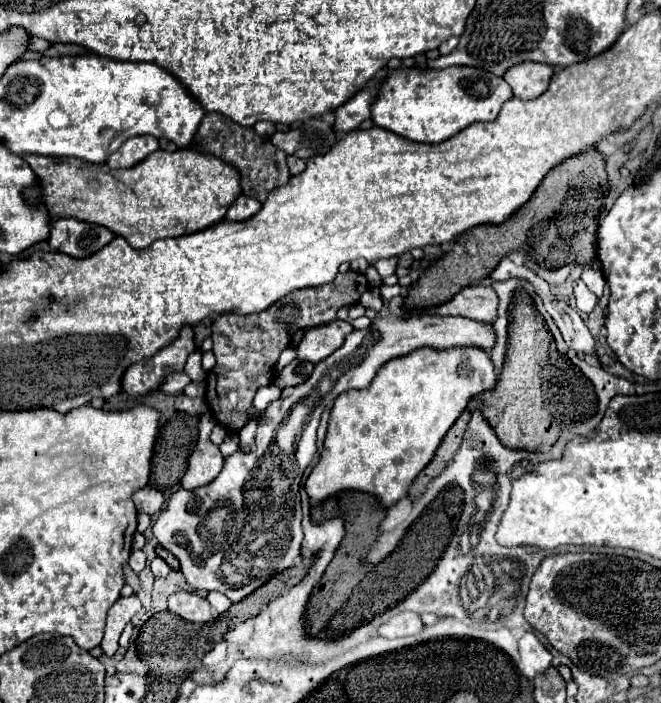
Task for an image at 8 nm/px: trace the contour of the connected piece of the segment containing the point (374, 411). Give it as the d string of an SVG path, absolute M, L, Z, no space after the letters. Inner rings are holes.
M454 346L444 350L423 347L404 358L386 362L368 388L348 390L336 398L320 462L306 480L308 496L312 500L326 500L342 490L362 490L374 494L386 508L390 508L408 494L412 480L432 460L444 434L466 408L468 400L484 390L492 390L494 382L496 370L490 354L478 346Z

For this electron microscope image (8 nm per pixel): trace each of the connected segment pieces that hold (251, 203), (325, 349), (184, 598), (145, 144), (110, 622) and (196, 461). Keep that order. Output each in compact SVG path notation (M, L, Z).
M238 196L234 200L234 204L228 208L228 214L226 218L228 220L248 220L250 216L254 216L258 210L260 210L260 202L254 200L254 198L248 198L248 196Z
M334 320L330 324L324 324L324 326L316 326L316 328L306 330L302 342L296 348L298 358L300 360L306 360L306 362L318 364L320 360L324 360L332 352L336 352L342 346L344 338L352 330L354 328L350 326L350 322L344 322L344 320Z
M176 592L168 598L168 610L178 614L184 620L190 622L210 622L212 620L212 608L210 602L194 592Z
M134 136L126 140L110 158L108 166L110 168L130 168L142 162L148 154L158 150L158 140L154 136Z
M130 596L130 598L120 598L110 610L108 610L108 620L106 620L106 632L104 632L104 640L102 640L102 652L104 656L112 658L118 650L118 640L120 634L124 630L124 626L132 620L134 614L138 614L138 610L142 608L142 602L138 600L138 596Z
M206 412L200 416L200 440L198 440L190 460L188 460L188 470L182 478L182 488L186 488L186 490L206 486L222 470L224 458L222 458L218 446L214 446L208 440L214 426L216 426L216 420L214 420L212 412Z

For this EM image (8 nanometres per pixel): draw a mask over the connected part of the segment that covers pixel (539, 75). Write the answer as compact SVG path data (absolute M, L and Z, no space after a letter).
M520 62L504 72L504 80L520 100L538 98L550 84L554 68L540 62Z

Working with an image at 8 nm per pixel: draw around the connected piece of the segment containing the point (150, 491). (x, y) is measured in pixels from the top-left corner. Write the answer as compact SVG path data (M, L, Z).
M144 486L140 488L134 496L132 496L138 512L146 512L146 514L156 514L162 510L164 506L164 494L154 488L154 486Z

